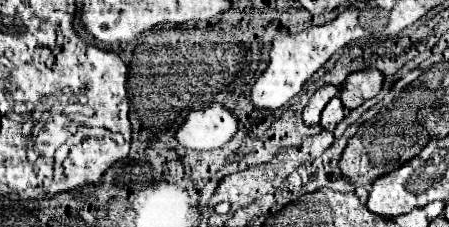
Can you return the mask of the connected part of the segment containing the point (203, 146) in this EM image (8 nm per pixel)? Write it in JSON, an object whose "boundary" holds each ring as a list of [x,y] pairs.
{"boundary":[[[212,105],[202,111],[190,111],[176,139],[186,149],[212,151],[226,145],[238,131],[238,117],[222,105]]]}

